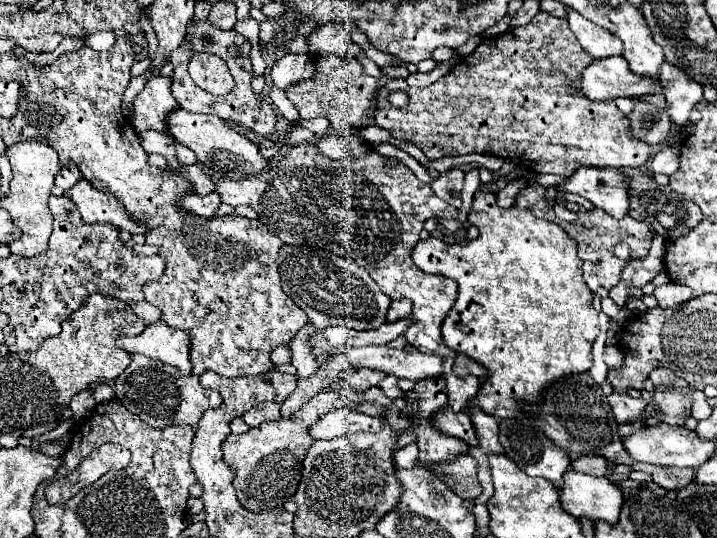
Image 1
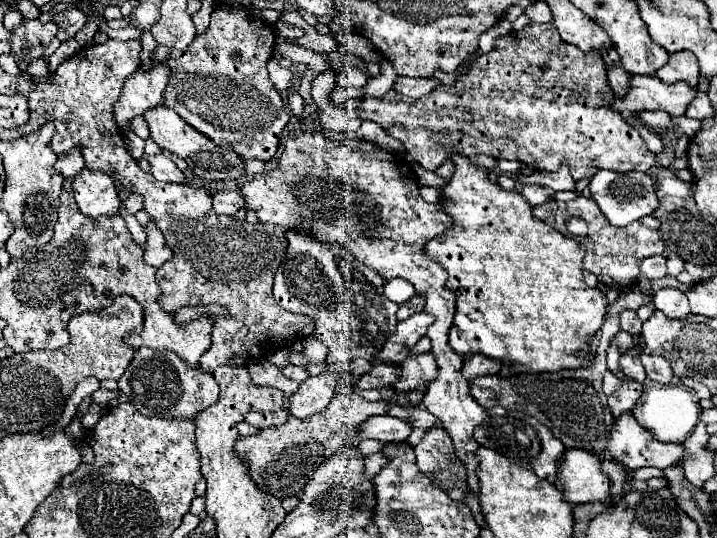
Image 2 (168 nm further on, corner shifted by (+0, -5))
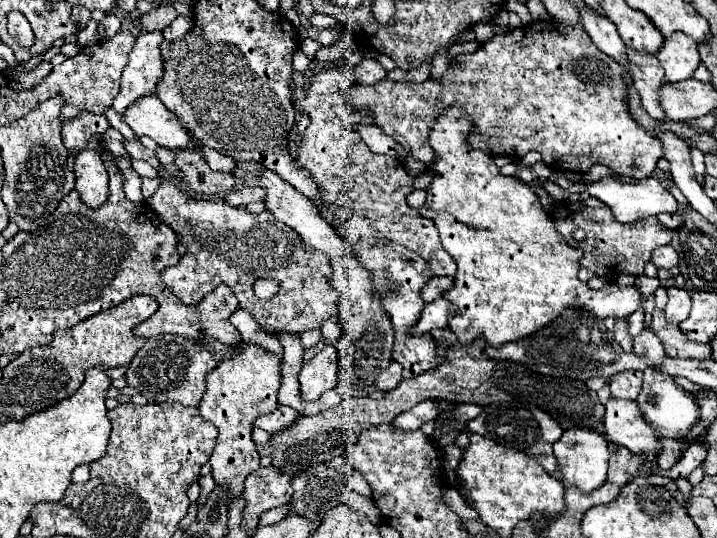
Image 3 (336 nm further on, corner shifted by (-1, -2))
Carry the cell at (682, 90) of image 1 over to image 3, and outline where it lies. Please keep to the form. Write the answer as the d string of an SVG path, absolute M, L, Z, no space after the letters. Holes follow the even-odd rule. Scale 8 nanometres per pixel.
M674 33L672 37L668 37L656 57L666 71L664 79L668 83L690 79L700 65L698 45L692 41L692 37L684 33Z

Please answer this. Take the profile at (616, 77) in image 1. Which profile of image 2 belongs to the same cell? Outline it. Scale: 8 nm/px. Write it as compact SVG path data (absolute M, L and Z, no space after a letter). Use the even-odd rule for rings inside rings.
M631 76L633 88L625 98L615 98L613 108L617 112L641 112L641 110L665 110L671 116L685 116L687 106L697 98L697 90L689 84L663 84L655 76Z

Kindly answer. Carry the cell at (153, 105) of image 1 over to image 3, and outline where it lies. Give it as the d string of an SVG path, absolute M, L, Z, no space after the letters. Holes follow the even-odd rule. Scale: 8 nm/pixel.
M142 31L136 37L136 45L130 51L130 61L122 71L120 93L112 101L112 109L116 113L122 115L134 101L156 91L156 85L164 75L160 43L160 31Z

